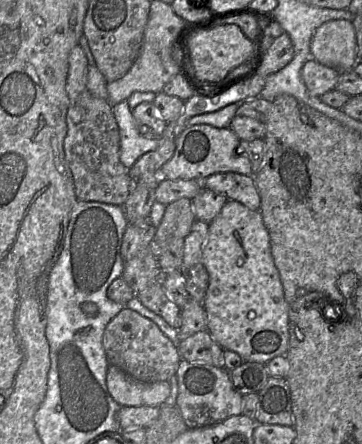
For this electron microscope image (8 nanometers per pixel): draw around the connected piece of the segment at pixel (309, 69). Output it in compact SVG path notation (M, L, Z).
M310 57L301 69L301 78L312 96L334 90L341 72L325 66Z

